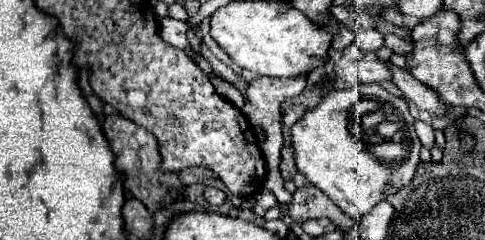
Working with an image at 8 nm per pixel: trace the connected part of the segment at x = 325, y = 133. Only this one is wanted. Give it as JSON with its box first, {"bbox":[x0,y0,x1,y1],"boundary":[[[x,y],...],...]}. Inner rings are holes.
{"bbox":[291,91,421,221],"boundary":[[[333,91],[333,95],[329,93],[315,109],[307,111],[303,119],[291,127],[291,137],[297,169],[309,179],[311,185],[327,193],[341,211],[359,221],[367,211],[373,209],[373,205],[411,183],[419,165],[421,141],[415,135],[415,119],[403,105],[403,99],[399,113],[407,113],[407,123],[397,131],[395,137],[409,143],[379,143],[379,135],[365,135],[365,131],[361,131],[361,119],[353,115],[353,105],[353,97],[347,99],[347,91]]]}

